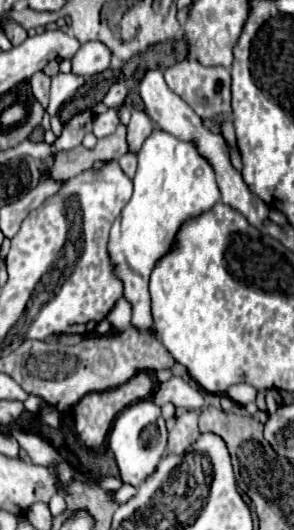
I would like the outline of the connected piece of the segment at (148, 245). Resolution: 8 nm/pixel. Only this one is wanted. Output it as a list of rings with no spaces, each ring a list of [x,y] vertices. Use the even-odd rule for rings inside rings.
[[[154,129],[138,151],[138,171],[134,195],[112,225],[108,253],[116,265],[116,275],[124,281],[124,297],[132,303],[132,325],[148,331],[152,327],[148,279],[154,263],[168,253],[176,231],[188,217],[208,211],[220,201],[212,165],[200,155],[194,141],[182,141],[162,129]]]

